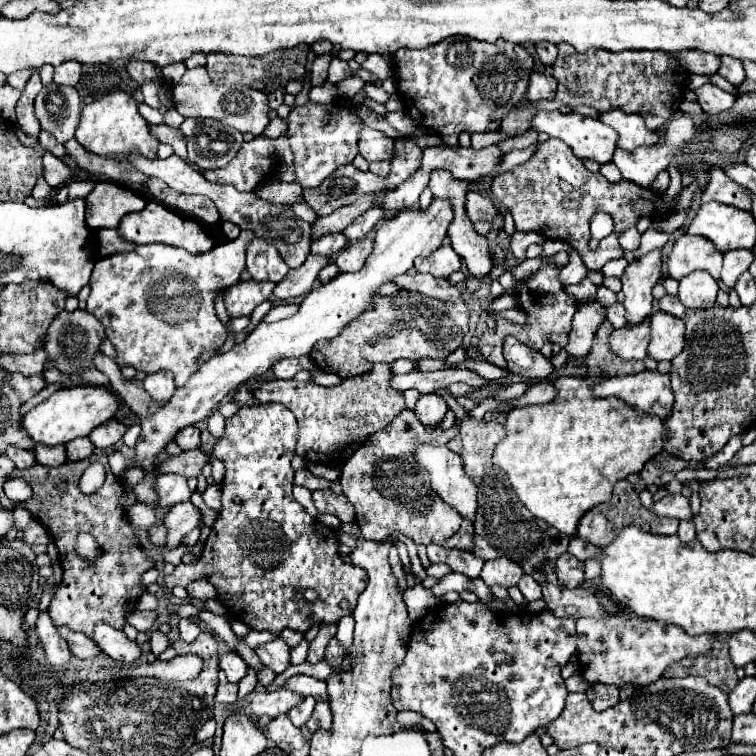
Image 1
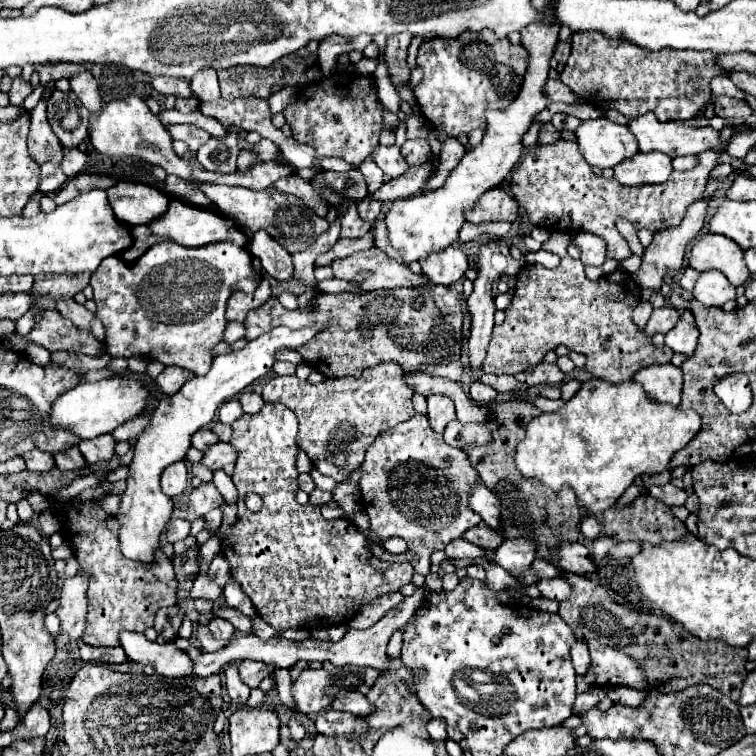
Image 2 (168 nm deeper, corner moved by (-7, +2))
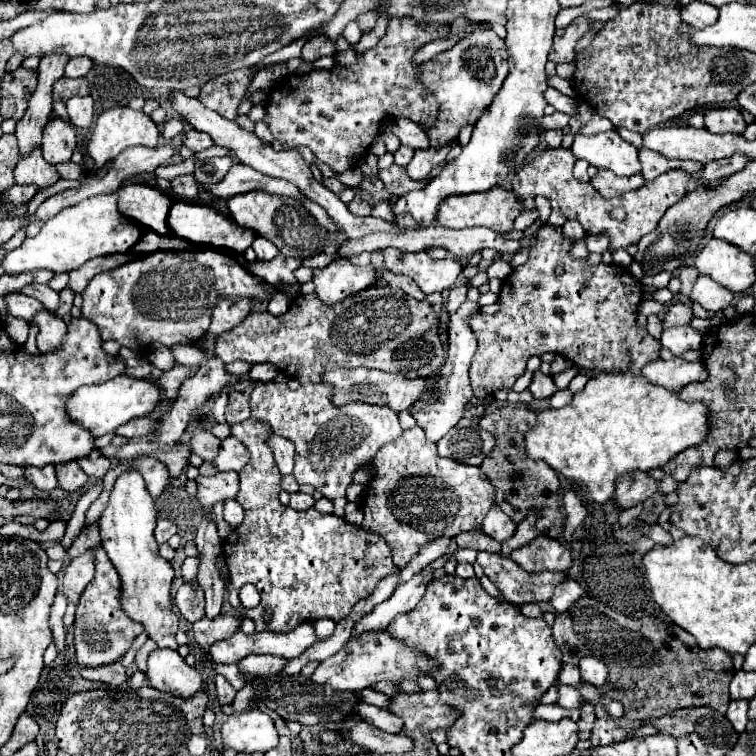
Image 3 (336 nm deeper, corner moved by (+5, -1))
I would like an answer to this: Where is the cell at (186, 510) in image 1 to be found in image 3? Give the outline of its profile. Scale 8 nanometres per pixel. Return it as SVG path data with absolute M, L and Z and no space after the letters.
M226 471L216 473L212 477L198 477L198 507L204 511L206 507L214 507L216 501L236 499L238 495L238 473Z

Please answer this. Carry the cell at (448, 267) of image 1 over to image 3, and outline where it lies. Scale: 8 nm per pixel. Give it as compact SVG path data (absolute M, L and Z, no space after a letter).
M386 247L382 255L386 271L412 277L426 295L452 289L456 277L462 273L462 265L452 257L434 261L424 251L404 253L394 247Z

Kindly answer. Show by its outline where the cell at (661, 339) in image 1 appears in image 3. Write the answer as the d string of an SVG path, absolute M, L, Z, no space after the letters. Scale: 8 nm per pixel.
M670 327L668 331L662 333L662 339L660 339L662 347L670 349L676 357L686 353L686 351L692 351L692 349L702 349L704 345L704 335L698 333L696 329L692 327Z

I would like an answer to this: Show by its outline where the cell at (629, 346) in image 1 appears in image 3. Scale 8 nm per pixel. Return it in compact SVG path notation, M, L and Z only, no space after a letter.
M674 303L670 309L668 309L668 313L666 313L666 317L664 317L664 329L668 329L668 327L672 327L672 325L690 325L690 321L692 321L692 309L688 307L688 305L684 305L684 303Z

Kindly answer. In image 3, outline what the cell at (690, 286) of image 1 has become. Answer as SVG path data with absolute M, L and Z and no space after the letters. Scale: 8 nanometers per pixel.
M700 275L698 281L696 281L696 285L694 285L694 289L692 289L690 299L696 301L696 303L700 303L708 311L722 311L728 305L732 305L734 293L728 291L726 287L720 287L708 275Z

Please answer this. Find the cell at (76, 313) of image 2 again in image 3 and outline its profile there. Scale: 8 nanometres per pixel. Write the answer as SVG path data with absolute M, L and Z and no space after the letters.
M28 285L22 289L24 295L30 295L34 299L38 299L48 311L56 311L58 309L58 293L54 289L50 289L48 285Z

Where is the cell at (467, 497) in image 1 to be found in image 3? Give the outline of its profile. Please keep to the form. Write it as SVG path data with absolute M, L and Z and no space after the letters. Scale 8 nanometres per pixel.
M492 507L492 511L488 511L488 515L484 517L484 525L482 531L486 535L490 535L492 539L504 543L506 539L510 539L516 531L516 523L500 511L500 507Z

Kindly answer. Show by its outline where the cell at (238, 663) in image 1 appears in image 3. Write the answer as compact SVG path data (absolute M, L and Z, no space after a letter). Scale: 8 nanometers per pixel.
M248 655L238 663L238 667L250 675L274 675L280 673L286 663L288 659L276 655Z

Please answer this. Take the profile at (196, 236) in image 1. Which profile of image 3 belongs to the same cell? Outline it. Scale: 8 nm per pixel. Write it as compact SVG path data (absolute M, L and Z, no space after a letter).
M176 201L172 205L170 217L168 217L168 227L172 235L182 237L190 243L196 245L214 245L214 247L226 247L232 253L244 253L250 245L252 239L256 239L256 233L252 229L240 227L230 215L224 215L222 211L208 207L208 205L198 205L198 203L188 203L188 201Z

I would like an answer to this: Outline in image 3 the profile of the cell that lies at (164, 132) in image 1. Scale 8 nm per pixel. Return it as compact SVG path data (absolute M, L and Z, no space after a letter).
M190 129L190 131L184 133L184 145L186 145L192 153L198 153L198 151L202 151L202 149L212 147L214 143L212 143L212 137L204 135L202 131L194 131L194 129Z

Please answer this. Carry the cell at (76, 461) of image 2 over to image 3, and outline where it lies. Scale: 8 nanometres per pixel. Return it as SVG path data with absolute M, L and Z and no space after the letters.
M76 461L58 465L58 467L56 467L56 475L58 475L60 487L62 487L64 491L68 491L68 493L80 491L80 489L86 485L86 481L88 481L88 475L84 475L84 471L78 467Z

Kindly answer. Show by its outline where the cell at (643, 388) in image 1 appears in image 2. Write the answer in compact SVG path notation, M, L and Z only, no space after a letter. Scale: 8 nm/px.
M672 363L655 364L642 368L632 376L634 382L642 384L644 392L656 400L670 406L678 406L682 396L682 370Z

